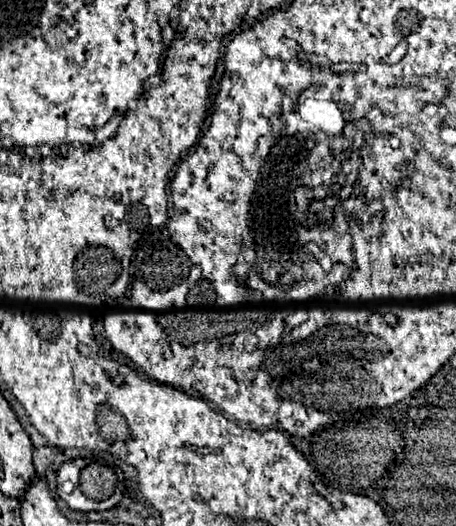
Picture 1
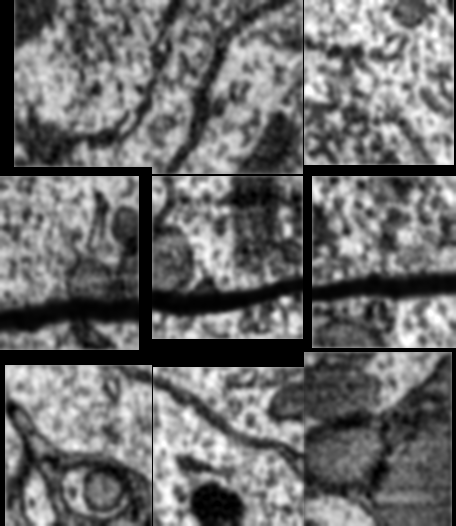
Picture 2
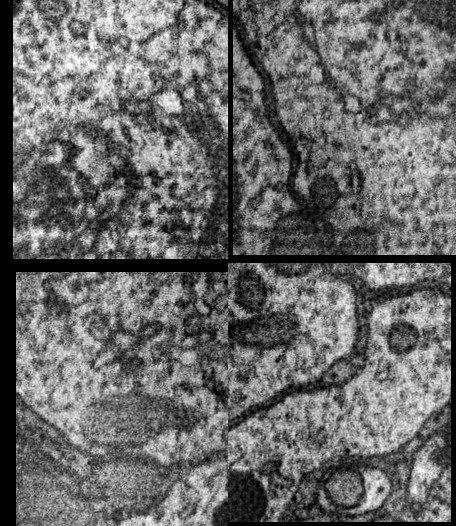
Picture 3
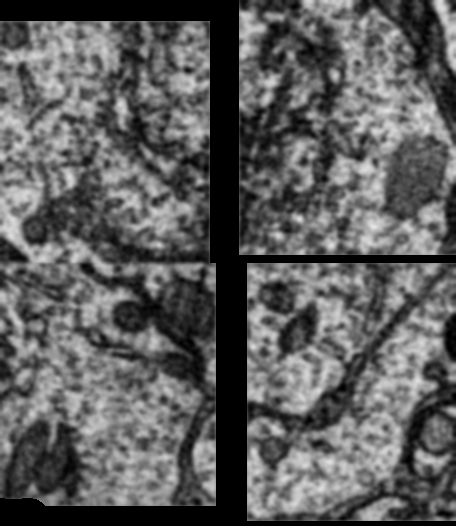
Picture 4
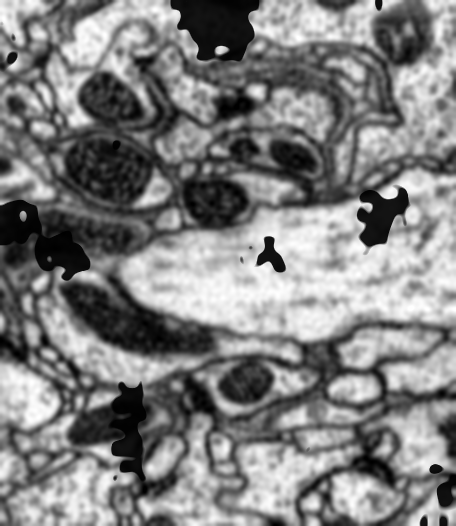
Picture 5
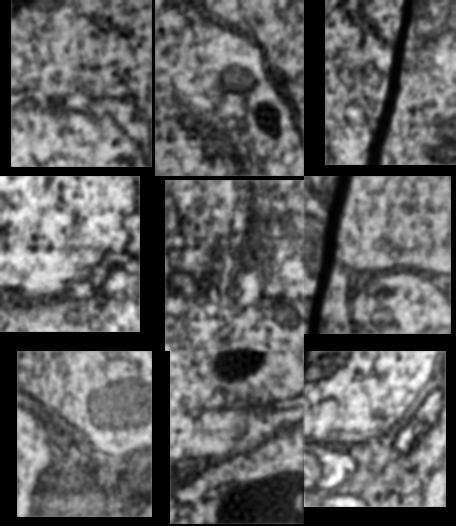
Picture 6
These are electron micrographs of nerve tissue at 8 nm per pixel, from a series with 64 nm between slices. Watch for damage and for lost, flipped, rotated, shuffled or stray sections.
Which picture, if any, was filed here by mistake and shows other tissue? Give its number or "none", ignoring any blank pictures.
5

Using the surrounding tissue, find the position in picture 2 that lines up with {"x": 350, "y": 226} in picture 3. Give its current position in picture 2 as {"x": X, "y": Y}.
{"x": 99, "y": 263}

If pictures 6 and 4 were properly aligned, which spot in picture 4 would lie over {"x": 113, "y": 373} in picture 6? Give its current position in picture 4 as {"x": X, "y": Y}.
{"x": 389, "y": 150}

